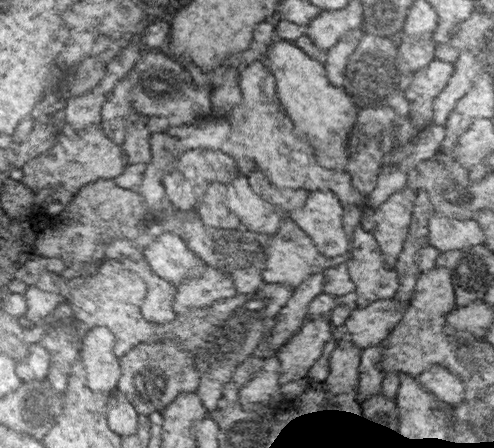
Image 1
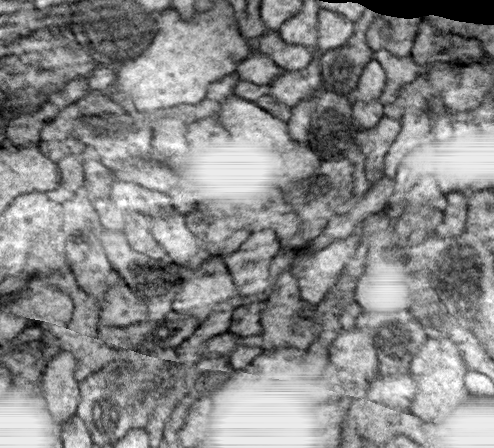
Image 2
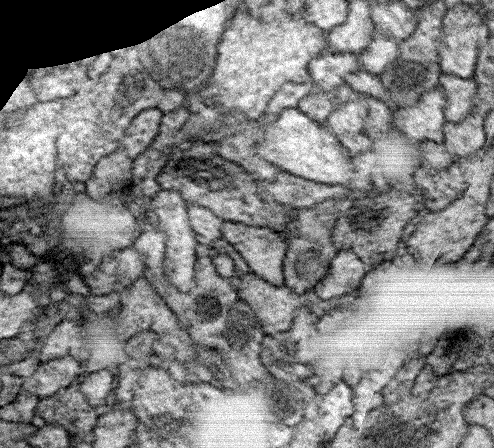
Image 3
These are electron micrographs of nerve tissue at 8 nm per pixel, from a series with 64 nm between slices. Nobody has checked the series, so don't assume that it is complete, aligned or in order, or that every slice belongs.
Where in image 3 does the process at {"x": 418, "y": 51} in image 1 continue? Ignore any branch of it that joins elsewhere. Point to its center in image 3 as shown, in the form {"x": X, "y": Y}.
{"x": 434, "y": 156}

